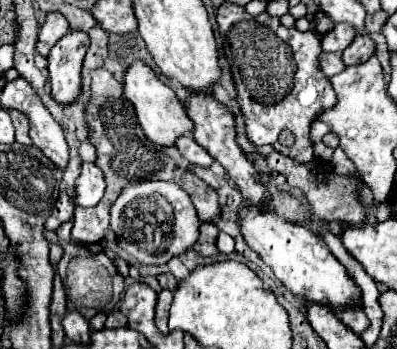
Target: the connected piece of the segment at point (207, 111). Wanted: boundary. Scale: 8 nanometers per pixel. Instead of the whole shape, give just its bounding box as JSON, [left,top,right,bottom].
[184,94,268,206]

